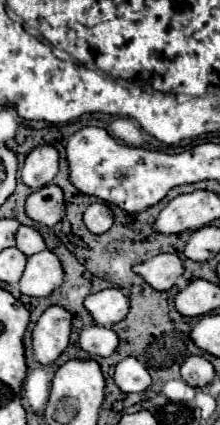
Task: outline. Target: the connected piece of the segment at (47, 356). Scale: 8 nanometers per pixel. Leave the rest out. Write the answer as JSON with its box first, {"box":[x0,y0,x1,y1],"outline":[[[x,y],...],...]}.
{"box":[32,307,70,365],"outline":[[[48,307],[32,331],[32,351],[38,363],[50,365],[68,345],[70,337],[70,313],[64,307]]]}

